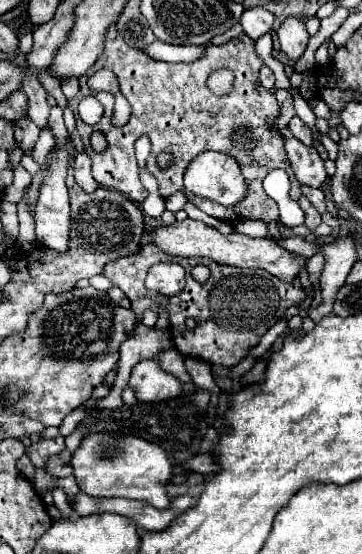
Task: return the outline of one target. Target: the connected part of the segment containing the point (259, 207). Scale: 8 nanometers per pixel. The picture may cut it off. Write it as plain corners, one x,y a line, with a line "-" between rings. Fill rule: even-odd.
111,25
105,41
105,49
101,57
95,61
93,69
89,69
89,75
99,71
99,69
111,69
117,79
119,79
119,89
125,95
125,99
131,103
131,119
125,127
115,129
111,125
111,113
115,105
115,97
111,93
93,93
87,87
87,77
81,75
79,83
81,89
79,93
69,101
71,111
77,117
77,129
81,133
81,139
85,143
85,153
91,157
91,169
93,177
99,185
117,189
125,193
131,201
141,203
147,197
147,189
139,181
139,169
135,167
135,141
141,135
147,135
151,139
151,155
147,159
147,171
157,179
159,183
159,195
169,197
177,191
185,191
183,187
183,173
191,159
195,159
203,151
219,151
225,155
233,155
235,159
263,159
263,171
253,173
253,177
247,181
249,193
243,201
237,205
225,207
219,203
211,203
207,199
201,199
201,211
207,215
221,219
221,221
239,221
239,219
261,219
269,227
269,235
273,239
283,239
279,227
279,211
277,203
267,197
267,193
261,187
263,177
273,171
273,169
285,169
289,179
291,179
291,197
299,199
301,197
301,183
295,179
291,165
287,161
285,153
285,137
279,131
273,131
273,123
279,117
279,103
275,95
267,89
261,89
259,83
259,65
263,59
255,51
255,41
241,33
239,37
223,43
223,45
209,45
207,53
193,63
163,63
155,61
151,57
145,57
143,51
133,49
131,45
125,43
125,39
117,33
115,25
-
215,67
229,67
235,73
235,85
233,91
227,97
217,97
207,89
207,77
-
95,95
101,105
105,107
105,113
97,125
87,125
81,121
77,105
83,97
-
93,131
101,131
109,147
105,153
95,153
89,145
89,137
-
169,151
173,153
175,161
167,171
161,171
157,167
157,155

